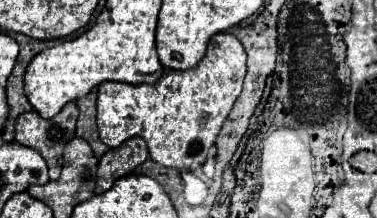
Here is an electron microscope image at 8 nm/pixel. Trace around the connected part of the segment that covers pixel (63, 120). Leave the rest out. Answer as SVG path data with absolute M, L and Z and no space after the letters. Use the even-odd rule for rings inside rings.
M70 102L50 120L40 118L34 110L24 112L16 120L16 142L22 146L38 150L50 168L50 178L60 178L62 170L62 152L64 146L76 136L78 106Z

